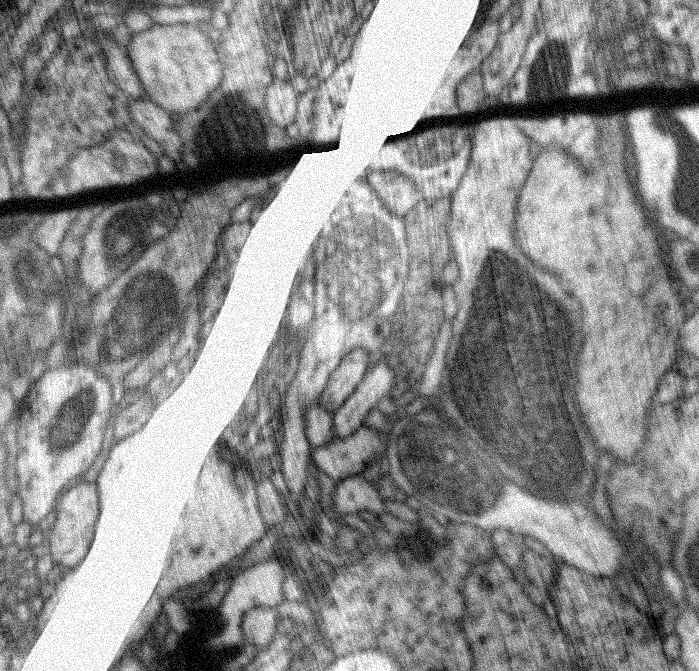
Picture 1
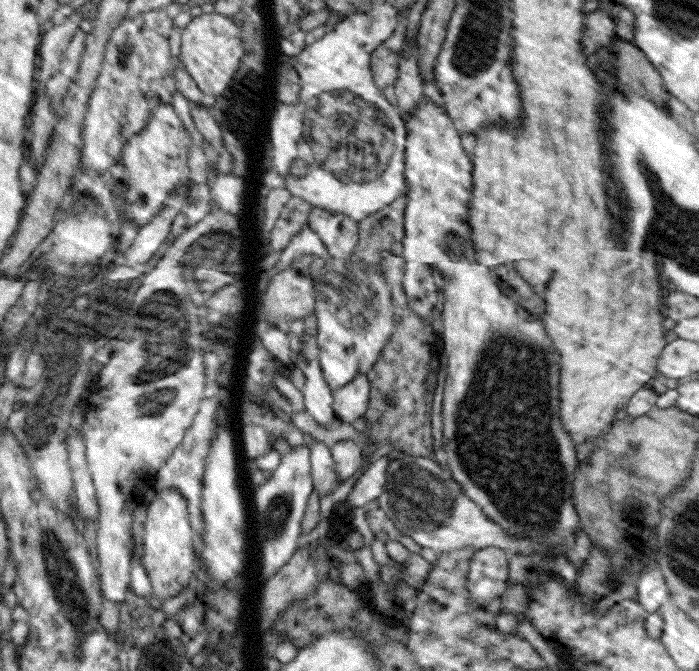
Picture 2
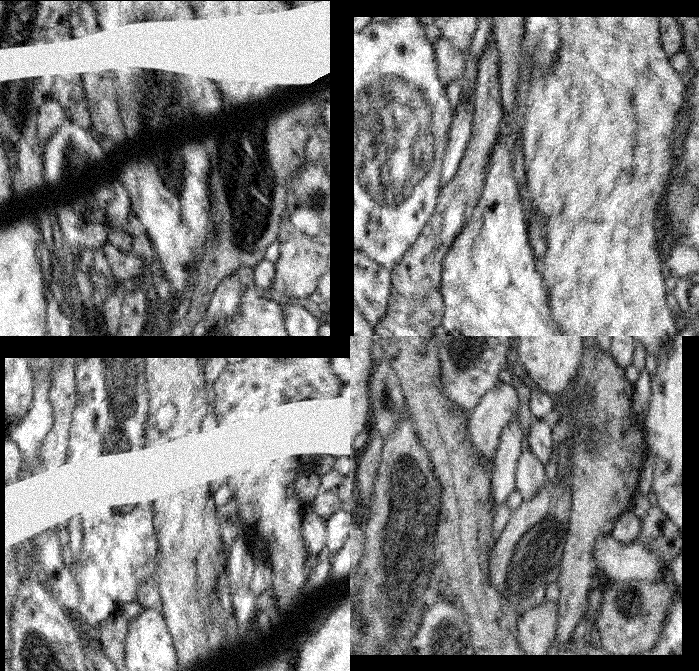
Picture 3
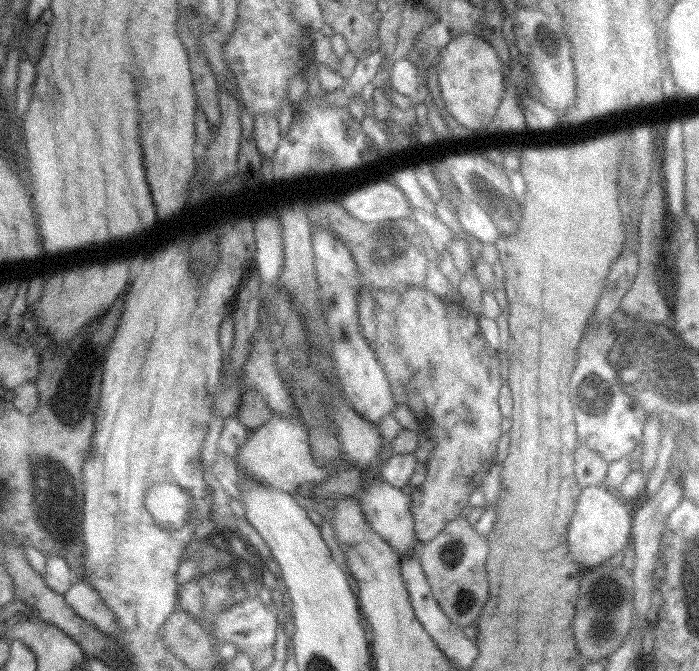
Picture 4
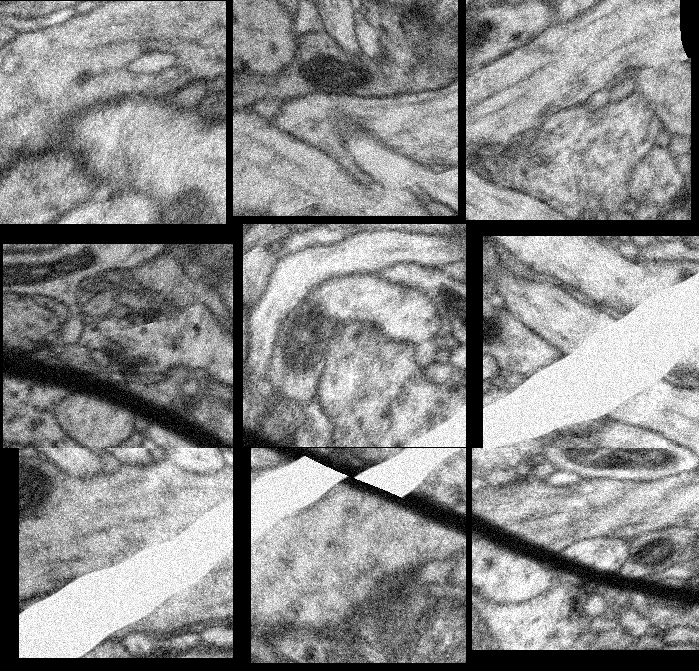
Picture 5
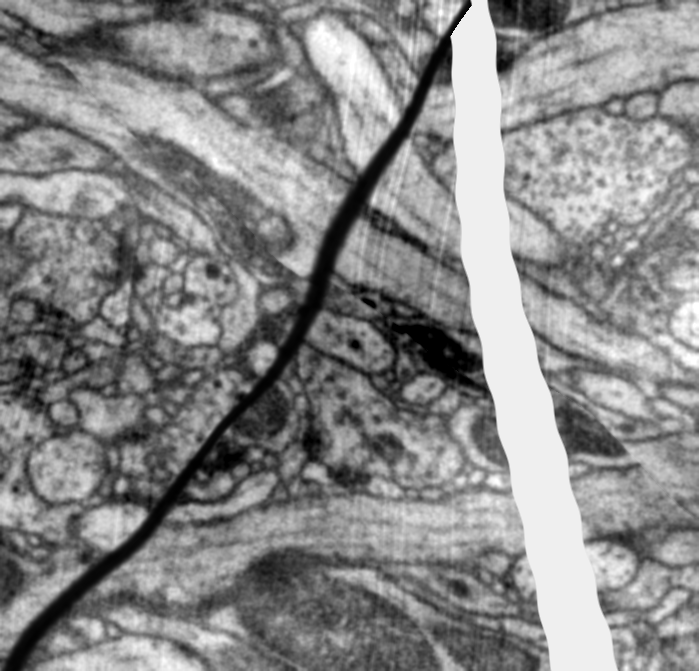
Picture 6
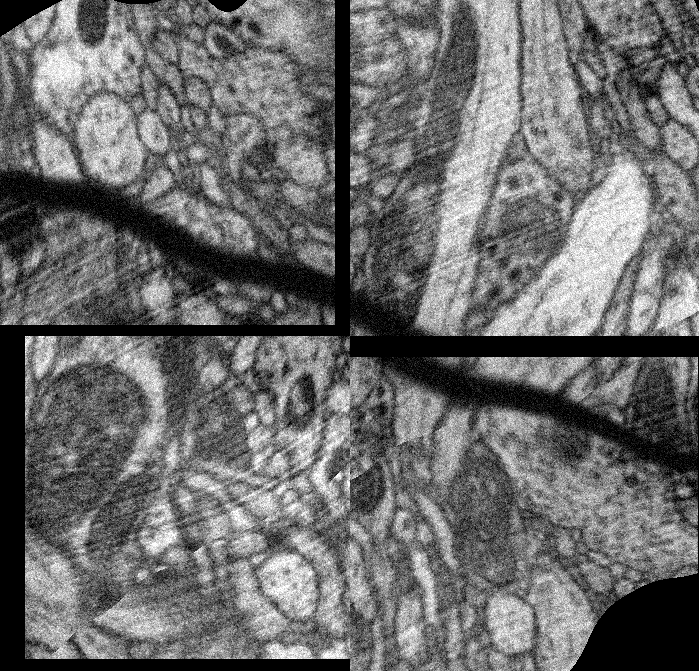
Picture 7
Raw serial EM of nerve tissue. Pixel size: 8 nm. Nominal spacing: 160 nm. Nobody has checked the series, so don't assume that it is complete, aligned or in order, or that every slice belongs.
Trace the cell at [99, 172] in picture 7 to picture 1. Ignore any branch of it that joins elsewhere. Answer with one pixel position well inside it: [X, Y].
[177, 65]

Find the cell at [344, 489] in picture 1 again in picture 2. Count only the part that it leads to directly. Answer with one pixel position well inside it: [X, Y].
[370, 487]

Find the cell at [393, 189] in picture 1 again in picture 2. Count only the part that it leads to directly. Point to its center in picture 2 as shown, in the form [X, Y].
[340, 234]

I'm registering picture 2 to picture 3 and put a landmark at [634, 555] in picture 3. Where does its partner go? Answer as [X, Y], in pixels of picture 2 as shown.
[275, 233]

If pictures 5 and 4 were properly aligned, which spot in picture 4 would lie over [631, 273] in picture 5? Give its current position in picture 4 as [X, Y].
[309, 605]

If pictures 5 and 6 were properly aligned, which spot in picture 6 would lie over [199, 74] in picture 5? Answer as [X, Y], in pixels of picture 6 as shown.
[215, 95]

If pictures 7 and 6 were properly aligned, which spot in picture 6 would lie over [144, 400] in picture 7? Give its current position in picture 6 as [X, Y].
[296, 557]

